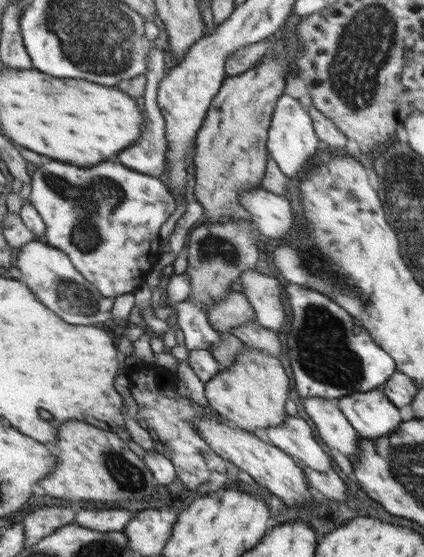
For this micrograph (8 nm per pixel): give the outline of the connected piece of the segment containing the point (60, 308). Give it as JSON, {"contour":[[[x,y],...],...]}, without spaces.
{"contour":[[[37,239],[20,248],[17,257],[17,268],[21,271],[21,283],[25,283],[48,305],[55,313],[64,317],[65,321],[75,325],[93,326],[95,323],[105,323],[113,317],[113,306],[117,297],[107,297],[84,273],[76,267],[72,258],[49,243]]]}

